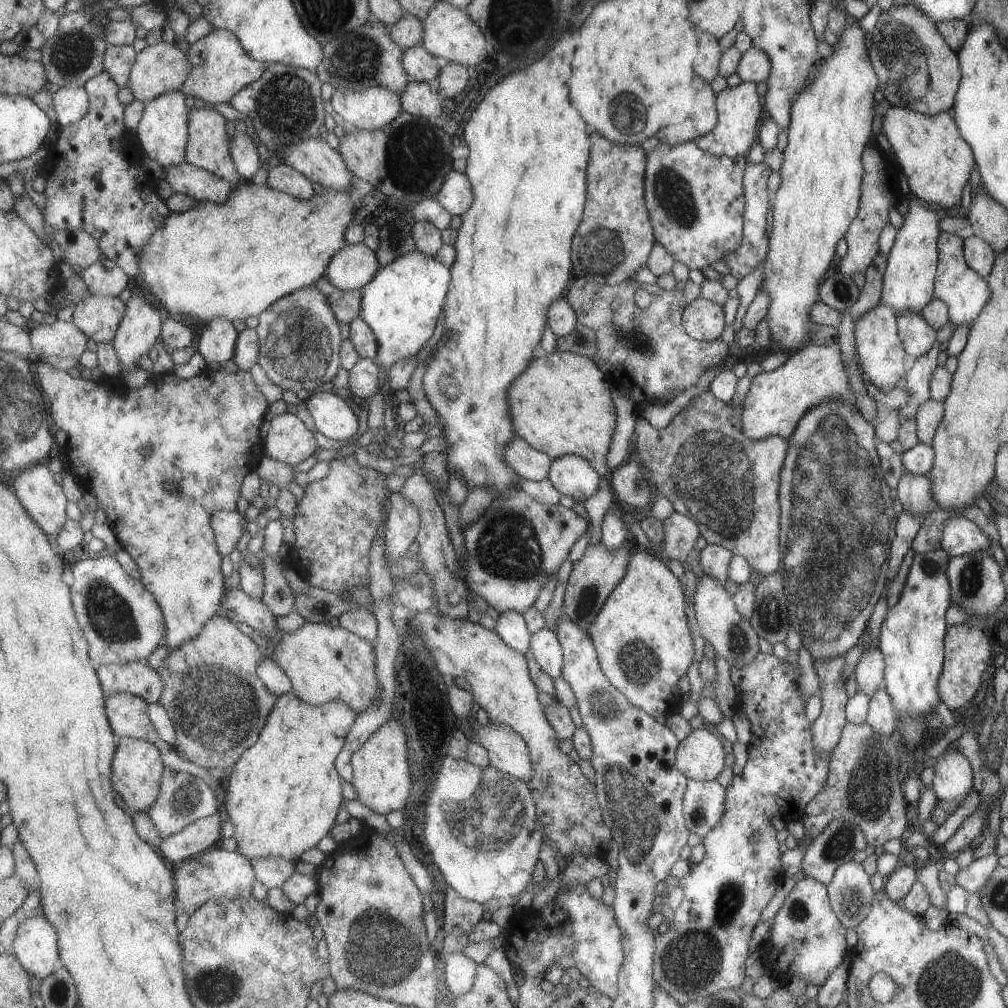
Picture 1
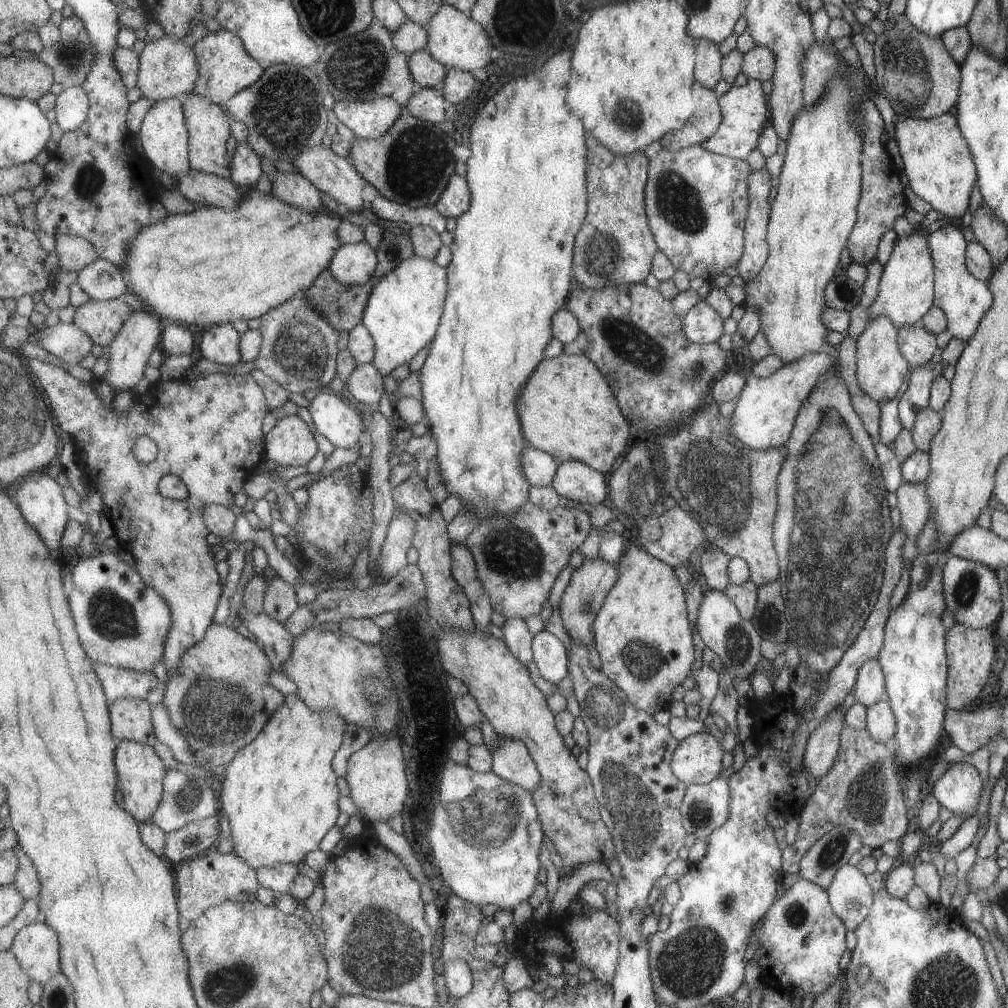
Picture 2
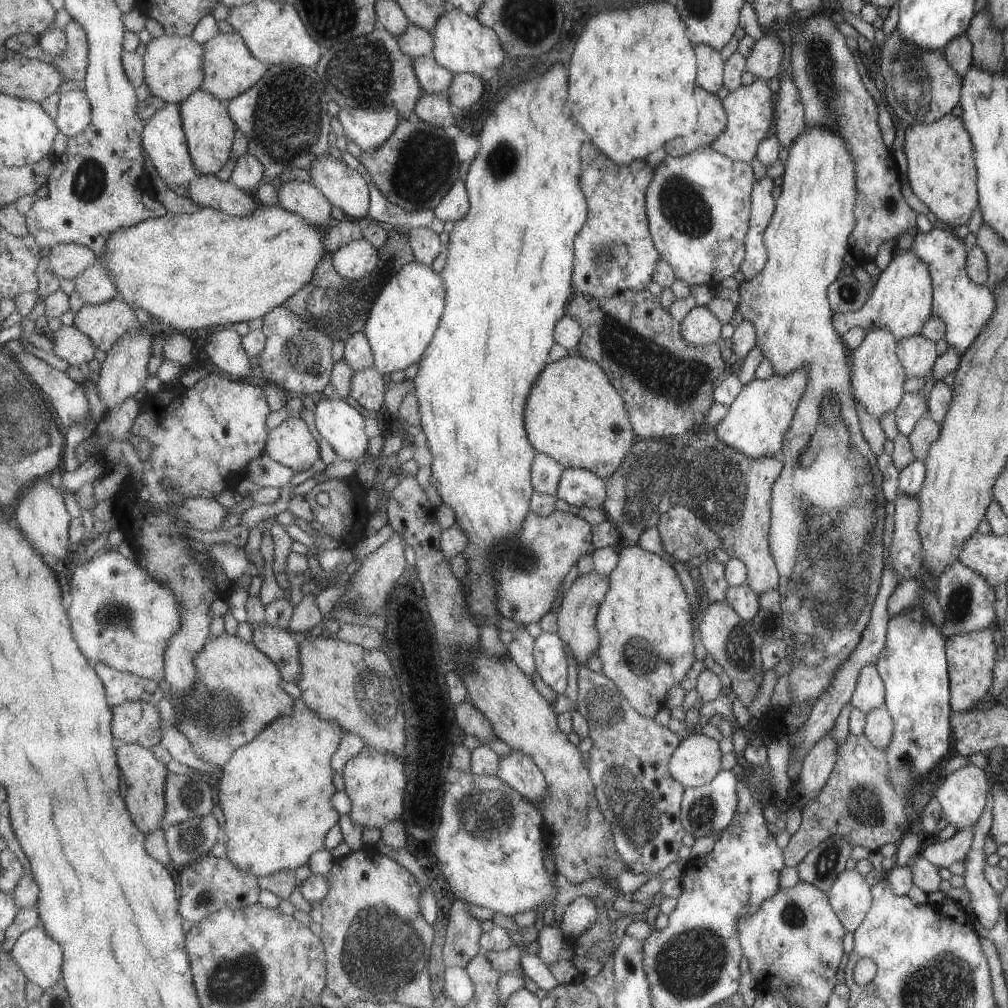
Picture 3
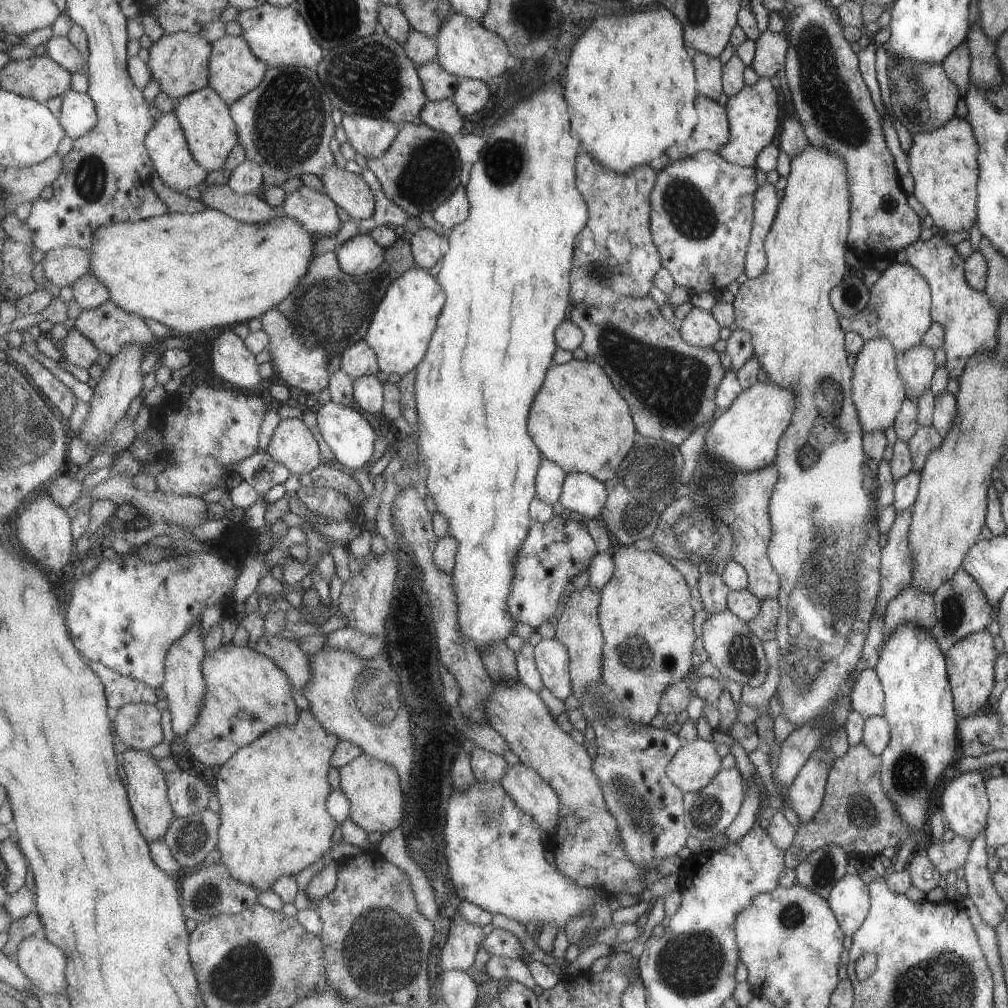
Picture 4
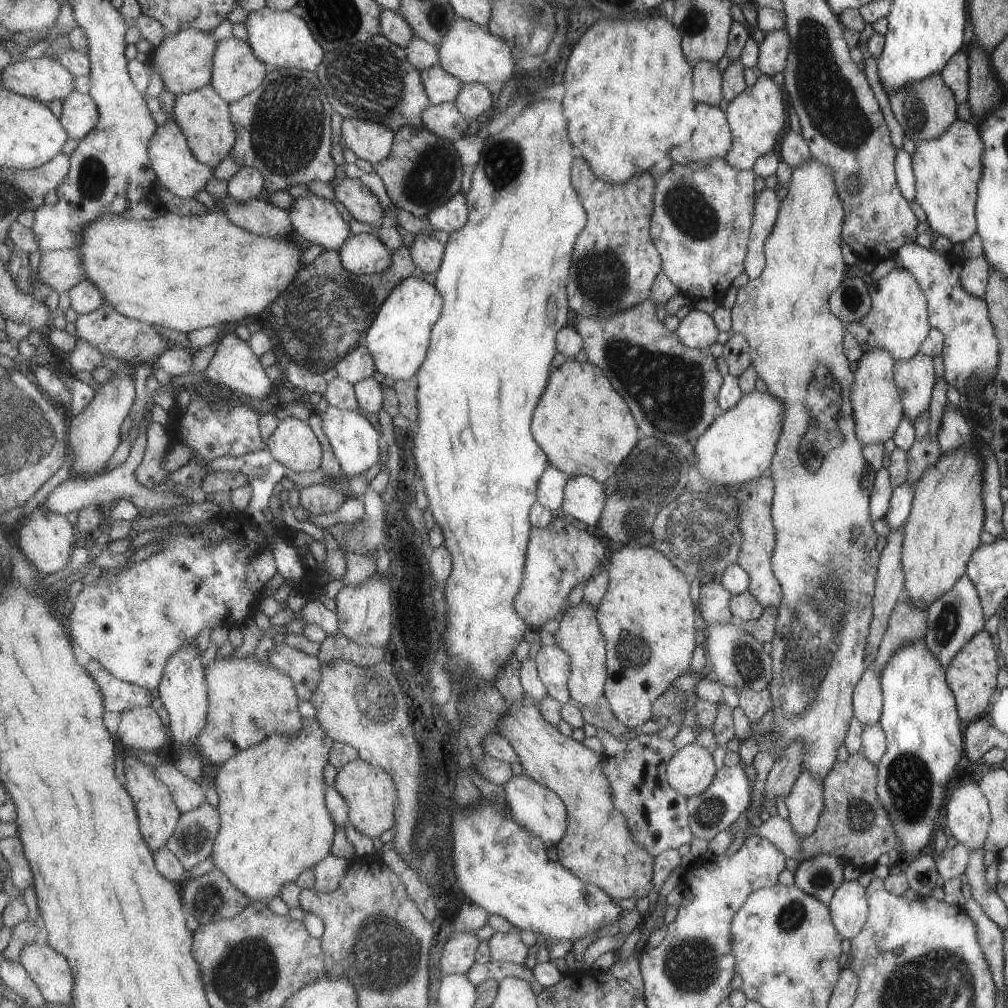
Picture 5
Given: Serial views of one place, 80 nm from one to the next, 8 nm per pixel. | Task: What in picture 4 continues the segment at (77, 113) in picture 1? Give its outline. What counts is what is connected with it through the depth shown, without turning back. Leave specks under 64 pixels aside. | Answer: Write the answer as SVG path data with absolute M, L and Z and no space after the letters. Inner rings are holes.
M69 90L63 97L63 111L58 114L58 119L61 121L66 134L73 141L76 141L97 124L97 107L88 92Z

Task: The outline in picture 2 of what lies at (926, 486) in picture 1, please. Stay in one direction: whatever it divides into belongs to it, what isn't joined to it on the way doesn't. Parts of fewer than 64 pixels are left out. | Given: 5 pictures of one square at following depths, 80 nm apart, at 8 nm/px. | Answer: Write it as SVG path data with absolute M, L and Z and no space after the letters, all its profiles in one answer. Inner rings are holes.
M901 481L894 490L896 506L900 514L899 524L906 532L906 542L902 547L902 564L912 560L918 555L915 550L915 539L928 519L929 501L925 492L924 481L910 483Z

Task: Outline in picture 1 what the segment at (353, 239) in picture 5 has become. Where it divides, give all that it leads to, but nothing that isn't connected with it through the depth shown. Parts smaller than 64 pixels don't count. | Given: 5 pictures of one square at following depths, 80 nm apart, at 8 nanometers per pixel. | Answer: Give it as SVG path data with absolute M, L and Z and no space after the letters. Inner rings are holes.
M348 244L331 259L326 274L337 288L356 291L363 290L380 267L374 250L365 244Z

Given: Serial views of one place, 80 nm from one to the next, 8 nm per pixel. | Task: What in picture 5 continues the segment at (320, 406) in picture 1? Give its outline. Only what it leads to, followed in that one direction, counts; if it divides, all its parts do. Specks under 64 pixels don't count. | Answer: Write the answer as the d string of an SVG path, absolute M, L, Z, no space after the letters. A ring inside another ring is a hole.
M329 404L319 416L323 432L329 437L331 446L334 448L337 458L341 461L343 474L350 478L369 470L375 464L379 464L379 452L381 452L379 438L382 434L375 430L375 426L363 414Z

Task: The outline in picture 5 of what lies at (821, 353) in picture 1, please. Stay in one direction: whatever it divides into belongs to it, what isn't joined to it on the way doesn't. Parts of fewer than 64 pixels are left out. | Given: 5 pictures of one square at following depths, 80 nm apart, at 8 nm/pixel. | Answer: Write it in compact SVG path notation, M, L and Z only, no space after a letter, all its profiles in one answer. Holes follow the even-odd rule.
M753 389L751 392L742 394L738 403L728 411L721 412L718 419L715 419L709 427L693 440L694 461L697 464L697 476L703 476L707 484L715 484L717 488L745 483L748 480L760 477L767 473L770 468L771 459L777 446L778 436L782 430L782 420L785 416L785 405L776 399L771 393L759 392Z

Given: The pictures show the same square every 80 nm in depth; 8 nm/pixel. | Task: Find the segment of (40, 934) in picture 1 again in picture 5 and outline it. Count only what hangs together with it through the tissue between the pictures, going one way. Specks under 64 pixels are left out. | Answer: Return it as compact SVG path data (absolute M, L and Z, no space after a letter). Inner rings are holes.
M48 942L25 946L21 953L20 963L29 971L30 977L40 986L41 994L48 1003L72 1004L75 978L71 972L70 960L57 952Z

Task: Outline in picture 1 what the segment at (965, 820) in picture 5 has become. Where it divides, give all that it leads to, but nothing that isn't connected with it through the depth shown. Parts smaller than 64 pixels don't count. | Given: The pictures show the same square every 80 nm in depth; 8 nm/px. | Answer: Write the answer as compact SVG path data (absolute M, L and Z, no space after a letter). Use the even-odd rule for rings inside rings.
M950 745L936 758L931 790L937 799L961 804L972 789L973 772L963 752Z

